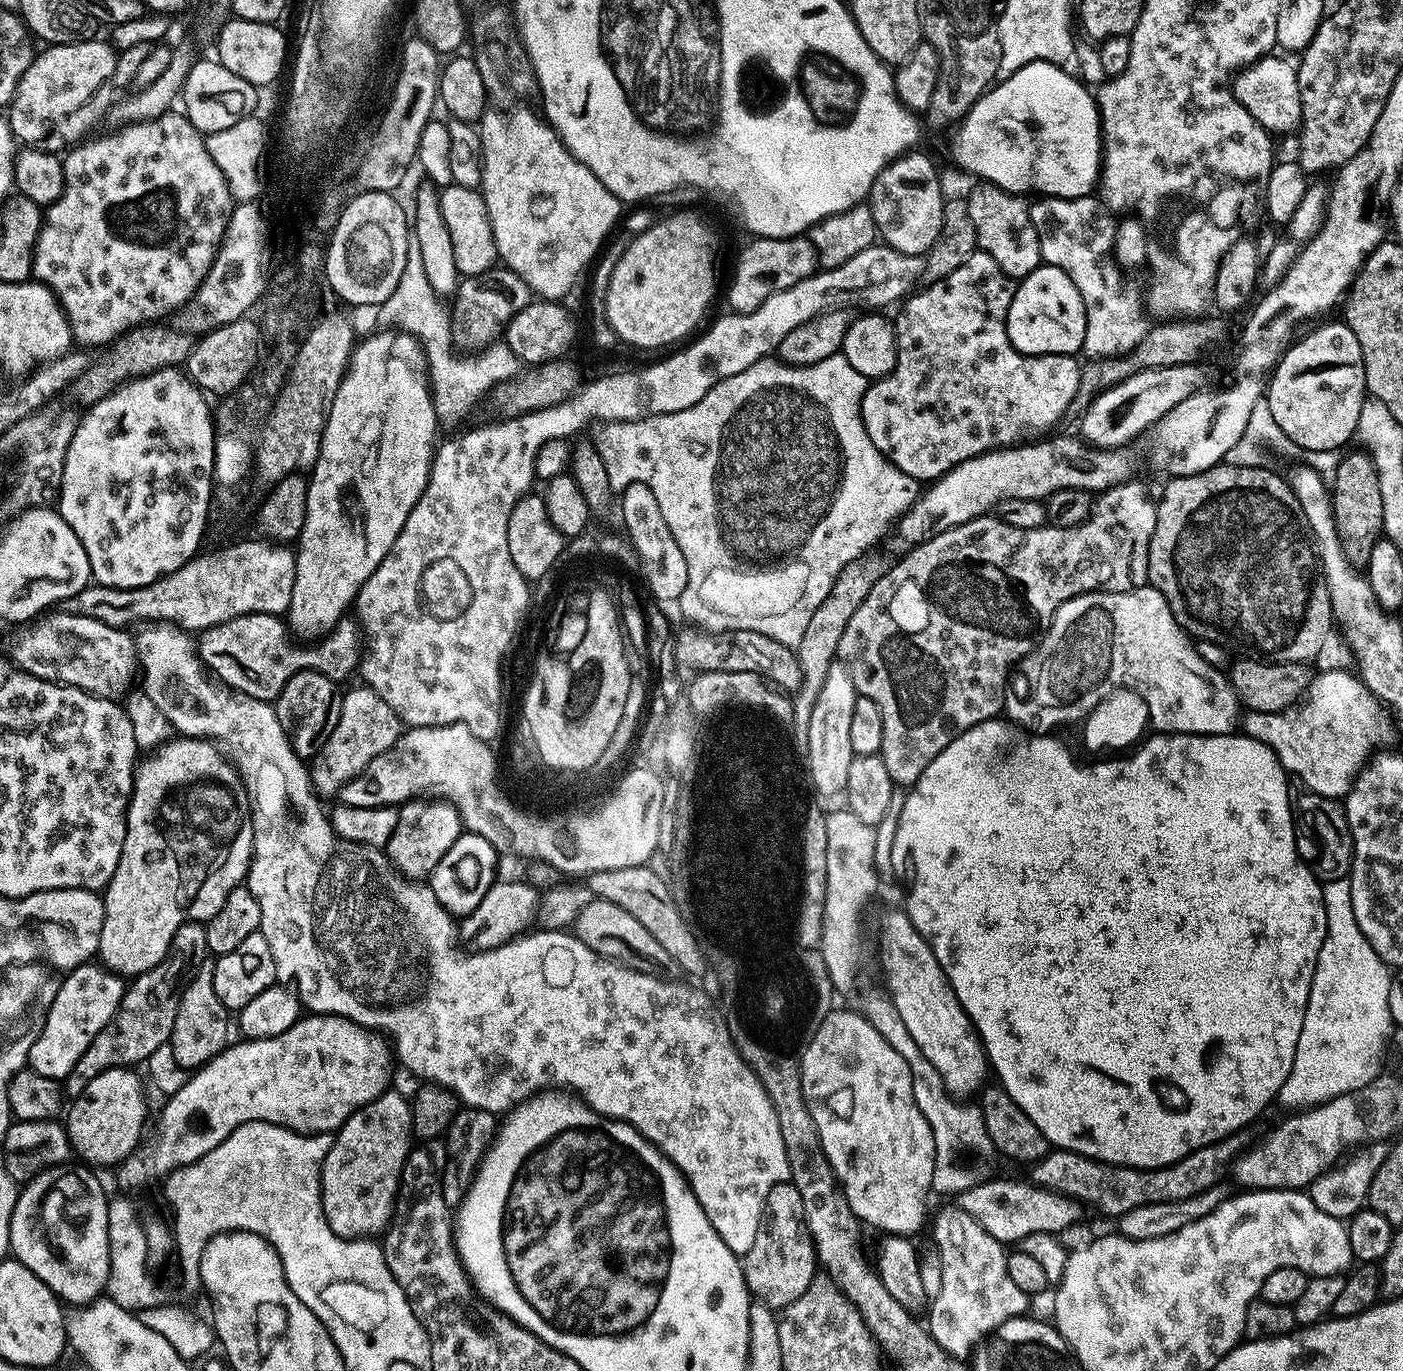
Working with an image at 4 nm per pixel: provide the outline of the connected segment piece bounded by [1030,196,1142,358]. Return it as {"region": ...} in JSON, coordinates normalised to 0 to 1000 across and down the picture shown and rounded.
{"region":[[[746,143],[736,145],[734,149],[734,159],[737,162],[737,168],[740,168],[741,174],[742,190],[748,194],[754,194],[757,200],[763,200],[763,206],[768,209],[768,214],[771,214],[771,220],[774,223],[774,247],[771,255],[775,261],[786,261],[788,260],[798,260],[813,249],[814,239],[810,233],[801,233],[801,213],[798,211],[798,200],[794,189],[794,179],[795,177],[796,164],[793,164],[793,158],[778,158],[778,143],[768,144],[754,144]]]}

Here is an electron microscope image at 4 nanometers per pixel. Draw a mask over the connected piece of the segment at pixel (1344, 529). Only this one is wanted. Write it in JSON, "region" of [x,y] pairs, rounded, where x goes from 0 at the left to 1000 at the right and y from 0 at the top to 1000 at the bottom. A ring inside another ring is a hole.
{"region":[[[966,329],[952,338],[952,348],[949,352],[948,350],[948,363],[951,384],[958,408],[966,413],[974,413],[979,398],[985,393],[985,358],[982,355],[982,346],[976,333],[973,329]]]}

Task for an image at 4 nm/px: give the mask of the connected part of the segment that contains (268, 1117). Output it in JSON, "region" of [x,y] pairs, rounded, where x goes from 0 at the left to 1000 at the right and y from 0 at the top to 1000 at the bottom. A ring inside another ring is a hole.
{"region":[[[220,740],[217,740],[216,743],[212,744],[211,747],[210,748],[207,748],[207,751],[201,751],[201,754],[195,754],[195,757],[187,757],[186,759],[177,759],[176,757],[172,758],[170,759],[172,761],[167,761],[167,760],[163,761],[162,763],[160,764],[159,766],[156,767],[155,770],[150,773],[148,776],[145,776],[144,778],[139,780],[133,786],[133,787],[131,788],[130,790],[128,791],[125,795],[126,795],[125,797],[123,798],[123,800],[120,801],[120,803],[117,805],[117,809],[114,811],[114,823],[111,826],[111,838],[108,840],[108,852],[111,855],[115,855],[115,856],[119,856],[120,855],[123,855],[125,852],[130,851],[131,849],[138,849],[140,846],[143,846],[144,844],[145,844],[147,842],[150,840],[150,839],[153,839],[153,836],[155,836],[158,832],[162,830],[163,827],[166,826],[167,823],[168,823],[170,821],[172,821],[175,818],[181,818],[182,817],[186,817],[187,818],[190,818],[190,820],[197,820],[200,823],[206,823],[207,826],[215,826],[217,827],[225,827],[226,826],[232,826],[234,827],[239,826],[244,821],[248,818],[250,814],[252,813],[255,810],[256,808],[260,808],[265,802],[269,802],[271,799],[273,798],[273,796],[277,796],[278,791],[277,791],[279,788],[279,776],[281,777],[281,767],[280,765],[278,764],[277,759],[274,758],[273,755],[270,753],[266,753],[262,750],[259,750],[257,748],[257,747],[253,747],[252,745],[249,745],[247,742],[245,741],[230,741],[227,740]]]}

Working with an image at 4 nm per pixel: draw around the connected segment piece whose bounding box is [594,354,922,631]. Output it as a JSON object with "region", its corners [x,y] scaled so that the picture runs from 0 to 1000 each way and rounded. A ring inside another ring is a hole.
{"region":[[[602,259],[592,260],[589,261],[586,264],[582,265],[571,265],[569,267],[562,267],[553,261],[545,261],[537,264],[537,267],[535,267],[532,271],[523,273],[520,276],[513,277],[510,281],[507,283],[503,287],[503,290],[498,292],[495,296],[492,296],[489,299],[483,299],[483,301],[473,301],[470,303],[461,303],[455,306],[437,306],[431,309],[431,312],[426,318],[423,318],[423,323],[426,327],[426,330],[429,334],[429,337],[432,340],[432,346],[434,346],[434,354],[436,357],[444,357],[446,354],[450,353],[460,353],[463,354],[463,358],[466,360],[466,364],[469,366],[469,370],[472,371],[472,378],[475,378],[475,384],[478,384],[478,389],[480,389],[480,395],[483,395],[483,398],[486,401],[486,404],[489,407],[489,430],[486,433],[486,436],[483,439],[483,443],[485,443],[492,451],[494,452],[494,456],[502,457],[504,454],[507,452],[507,449],[515,449],[515,452],[518,451],[520,453],[520,459],[525,460],[526,459],[535,459],[538,460],[540,457],[544,457],[546,454],[546,449],[550,449],[553,446],[557,446],[557,445],[572,445],[574,448],[580,448],[580,435],[573,435],[570,433],[573,430],[573,427],[579,427],[579,425],[574,425],[577,422],[577,419],[580,417],[579,413],[582,411],[582,419],[584,419],[583,422],[589,422],[589,414],[590,414],[590,422],[597,422],[597,419],[603,414],[607,408],[611,408],[613,406],[617,405],[627,393],[630,391],[630,387],[633,384],[638,383],[641,380],[641,377],[650,370],[651,366],[654,365],[656,358],[656,351],[649,349],[649,346],[643,346],[643,343],[640,343],[640,340],[637,340],[632,334],[627,330],[623,325],[623,322],[620,322],[620,317],[617,317],[617,311],[614,308],[614,302],[613,301],[613,297],[614,296],[614,290],[616,286],[619,284],[620,278],[614,273],[612,273],[612,270],[609,270],[609,267],[606,267],[606,264],[603,264]]]}

